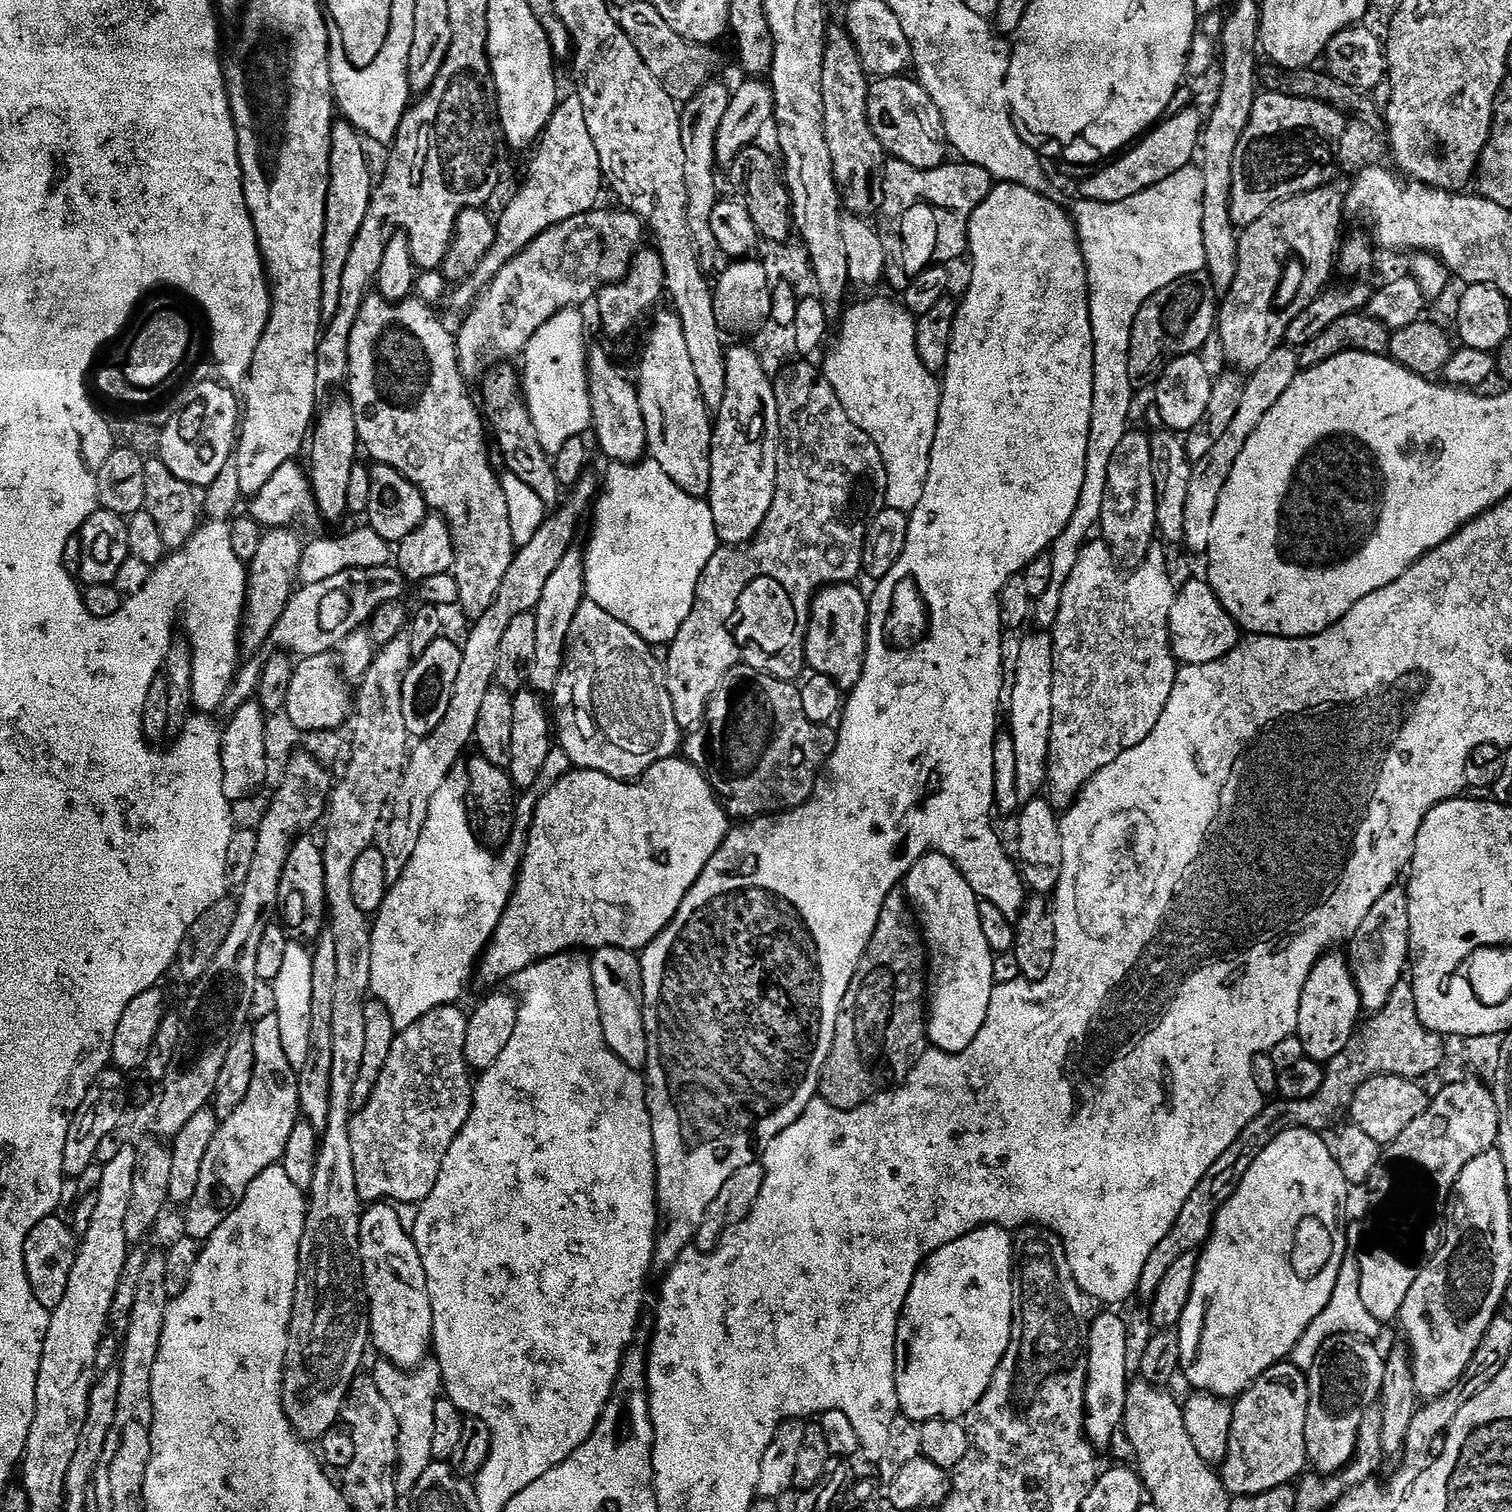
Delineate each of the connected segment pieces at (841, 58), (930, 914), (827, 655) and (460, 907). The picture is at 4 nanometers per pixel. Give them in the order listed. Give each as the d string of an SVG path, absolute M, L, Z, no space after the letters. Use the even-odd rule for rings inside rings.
M832 26L824 45L822 66L822 110L826 146L830 146L830 162L840 187L843 207L851 215L872 218L882 206L882 178L886 153L868 121L870 77L865 72L858 50L843 26Z
M928 852L918 862L914 862L902 881L902 887L916 913L926 945L926 996L930 1001L926 1008L928 1043L943 1052L961 1052L970 1046L970 1042L974 1042L978 1030L982 1030L990 1010L990 994L994 987L994 953L982 932L979 917L981 901L954 862L940 852Z
M855 583L821 588L812 598L806 616L804 663L815 675L833 680L842 690L851 690L862 678L868 641L868 600Z
M450 774L446 778L446 782L442 782L442 787L438 790L438 794L434 794L434 798L430 802L430 814L426 814L426 826L422 826L422 834L418 838L418 846L414 846L414 854L410 854L410 862L406 862L404 872L398 878L398 882L389 887L386 898L382 902L382 906L374 914L371 921L372 926L372 991L371 995L386 1006L386 1010L390 1010L390 1019L394 1021L397 1032L406 1030L406 1026L412 1026L414 1022L418 1022L418 1018L422 1018L426 1014L430 1014L430 1010L441 1008L444 1004L456 1004L459 996L464 992L464 983L468 980L468 940L487 941L496 932L496 927L506 906L508 899L512 896L512 889L516 885L516 874L520 870L520 862L524 858L524 845L528 842L528 828L532 824L532 817L529 815L533 811L534 804L530 799L521 799L518 804L519 811L516 814L516 826L512 830L511 841L499 849L498 854L489 850L485 845L476 839L476 835L472 833L471 826L468 825L468 811L464 805L464 794L466 791L466 780L463 775Z

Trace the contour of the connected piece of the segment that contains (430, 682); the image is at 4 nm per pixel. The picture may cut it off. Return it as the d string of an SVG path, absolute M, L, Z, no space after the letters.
M441 638L430 642L430 646L426 646L426 650L413 659L412 669L406 674L402 686L402 719L406 721L409 737L428 736L434 730L434 726L442 722L446 706L450 706L451 691L457 679L462 656L459 643Z

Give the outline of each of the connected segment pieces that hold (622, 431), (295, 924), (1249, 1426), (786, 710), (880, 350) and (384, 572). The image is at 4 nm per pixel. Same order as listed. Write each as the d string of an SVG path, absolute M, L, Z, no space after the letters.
M593 347L588 353L588 397L592 411L591 431L596 432L596 440L609 456L607 459L617 464L635 464L645 459L648 451L646 426L642 422L636 384L616 369L604 348Z
M297 838L286 858L280 883L279 919L283 927L297 941L312 942L325 931L328 903L326 902L326 878L324 877L324 854L319 843Z
M1281 1362L1268 1368L1253 1384L1241 1392L1232 1409L1230 1446L1218 1475L1229 1497L1257 1496L1293 1483L1292 1479L1308 1464L1306 1450L1306 1414L1308 1413L1308 1377L1295 1363Z
M745 663L733 665L724 675L718 690L714 690L708 699L702 724L708 727L702 771L724 811L732 818L771 816L802 806L812 797L816 781L836 745L836 733L829 725L815 724L806 718L806 710L802 710L802 694L793 681L782 680L779 675Z
M872 298L852 305L840 322L836 344L827 354L822 371L830 382L843 412L870 438L882 454L886 466L886 494L884 502L894 510L912 513L922 502L926 474L930 470L930 450L937 434L940 413L941 383L935 373L926 370L916 353L916 320L899 301Z
M383 564L373 568L347 568L342 574L334 574L334 578L322 578L322 582L297 587L288 599L286 610L282 610L282 618L278 618L278 626L274 626L271 643L296 658L331 653L350 633L367 625L378 606L397 599L396 580L397 569Z

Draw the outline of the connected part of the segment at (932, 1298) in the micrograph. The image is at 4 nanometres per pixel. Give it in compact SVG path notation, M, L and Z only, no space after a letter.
M986 1224L982 1228L975 1228L973 1232L967 1232L962 1238L942 1246L937 1252L925 1259L920 1269L916 1272L914 1282L910 1286L910 1294L906 1294L904 1309L898 1322L898 1334L896 1335L896 1389L898 1390L898 1402L900 1412L909 1419L923 1422L926 1420L954 1420L964 1418L971 1413L977 1402L984 1397L1006 1350L1012 1341L1012 1315L1016 1312L1016 1281L1014 1279L1014 1244L1012 1248L1013 1233L1007 1228L1001 1228L998 1224Z

